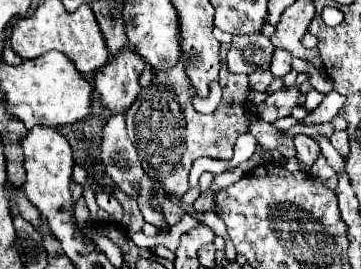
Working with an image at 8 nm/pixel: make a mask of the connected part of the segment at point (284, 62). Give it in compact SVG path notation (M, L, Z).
M276 48L276 50L274 50L274 56L272 56L270 72L272 72L276 78L286 76L286 74L292 70L292 68L290 68L290 60L292 60L290 54L286 54L286 52L282 52L280 48Z

